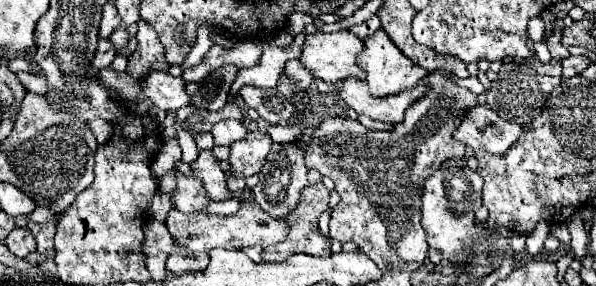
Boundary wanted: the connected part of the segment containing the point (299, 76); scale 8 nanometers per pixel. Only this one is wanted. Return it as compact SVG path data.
M294 58L294 60L288 60L286 62L286 68L284 68L284 72L296 82L296 88L294 88L294 92L300 92L300 90L306 90L308 86L310 86L310 82L312 82L312 72L300 62L300 58Z

